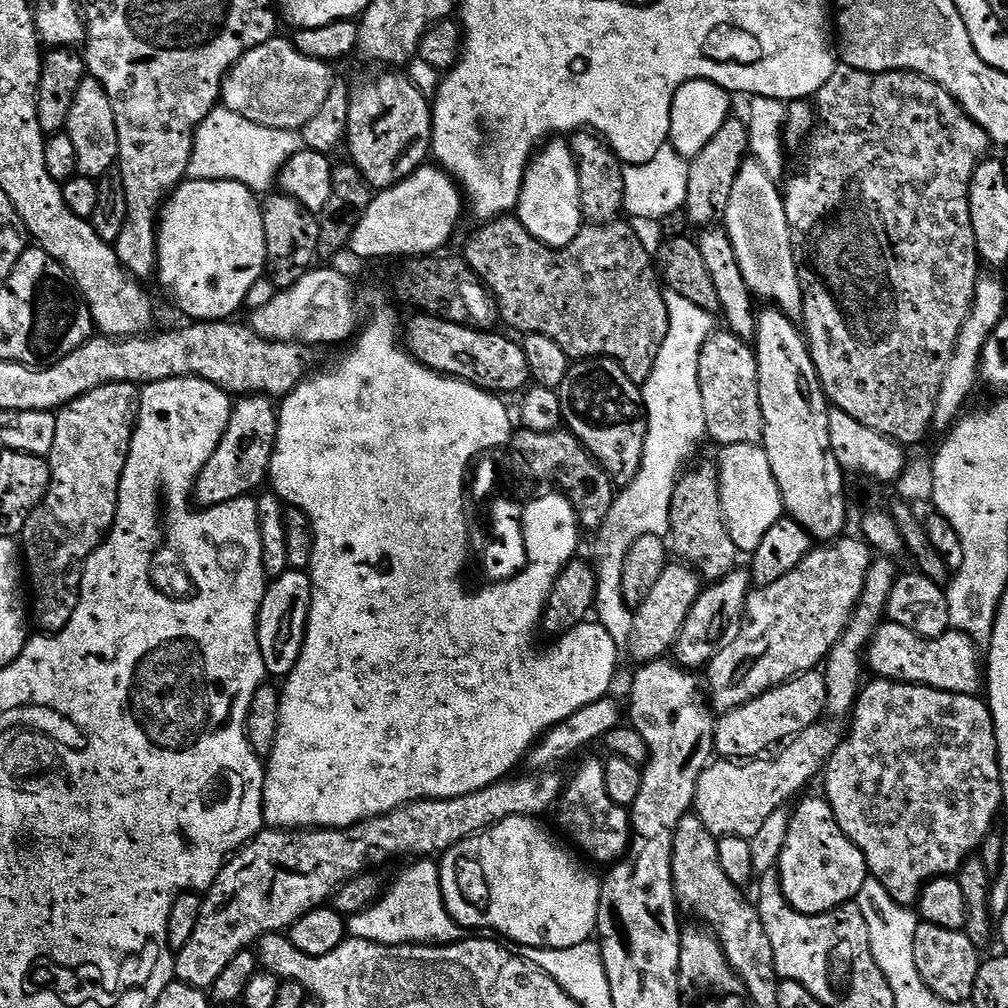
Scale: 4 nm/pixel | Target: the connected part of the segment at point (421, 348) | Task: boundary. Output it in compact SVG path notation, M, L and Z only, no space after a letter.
M416 314L408 324L408 333L405 336L403 333L402 344L409 356L441 376L466 380L493 394L519 393L530 380L526 354L517 341L515 344L498 333L496 330L467 328L465 324L455 324L431 314Z

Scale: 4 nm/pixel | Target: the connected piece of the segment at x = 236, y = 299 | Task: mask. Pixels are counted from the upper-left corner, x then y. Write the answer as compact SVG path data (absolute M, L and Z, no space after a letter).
M185 179L164 201L158 217L156 249L158 281L176 299L176 304L192 322L224 322L240 308L252 287L265 275L268 255L262 230L261 201L245 184L233 180Z

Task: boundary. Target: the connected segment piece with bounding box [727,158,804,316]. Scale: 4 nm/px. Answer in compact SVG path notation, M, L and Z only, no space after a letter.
M756 159L746 160L739 170L734 186L731 188L731 196L735 207L754 210L752 227L727 229L731 245L738 257L739 269L746 284L753 295L768 299L781 312L794 316L803 309L804 291L800 281L799 263L794 260L792 248L792 236L794 230L789 226L786 218L783 193L779 183L774 181L766 173Z

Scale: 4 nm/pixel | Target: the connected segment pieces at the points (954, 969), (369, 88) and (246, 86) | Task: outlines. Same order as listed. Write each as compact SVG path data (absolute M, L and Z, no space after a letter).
M920 922L916 925L915 938L912 941L912 953L919 976L936 997L948 1001L954 1006L967 1003L973 994L975 978L981 965L977 945L970 942L964 931L950 931L932 923Z
M384 74L368 82L362 80L351 87L349 115L346 126L346 147L352 151L351 163L362 174L364 183L372 190L391 188L406 177L425 167L432 151L432 109L425 91L410 81L407 75Z
M273 38L264 44L258 44L255 48L248 49L237 64L228 69L228 75L224 77L222 85L222 104L232 112L242 114L255 124L261 124L267 128L278 130L300 130L305 124L319 112L319 108L327 100L327 95L334 83L332 76L333 65L322 60L312 60L304 56L296 49L293 41L286 38Z

